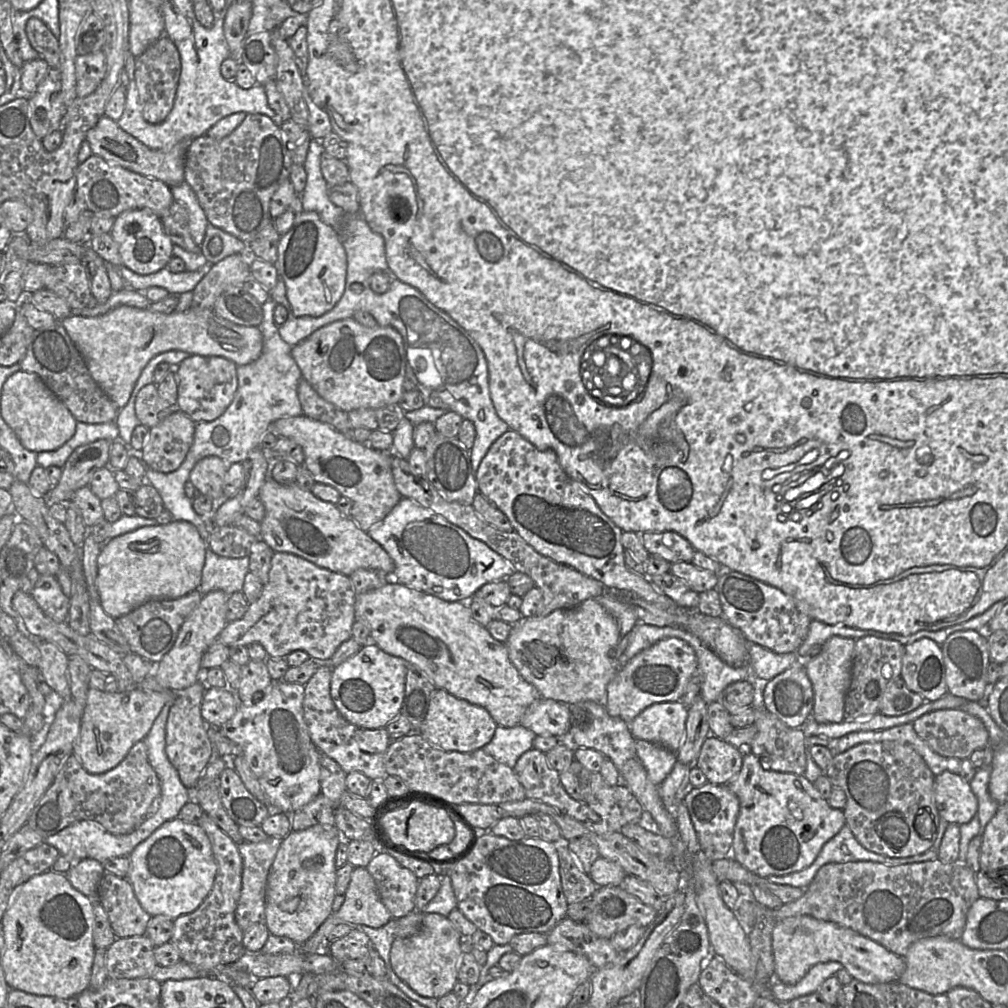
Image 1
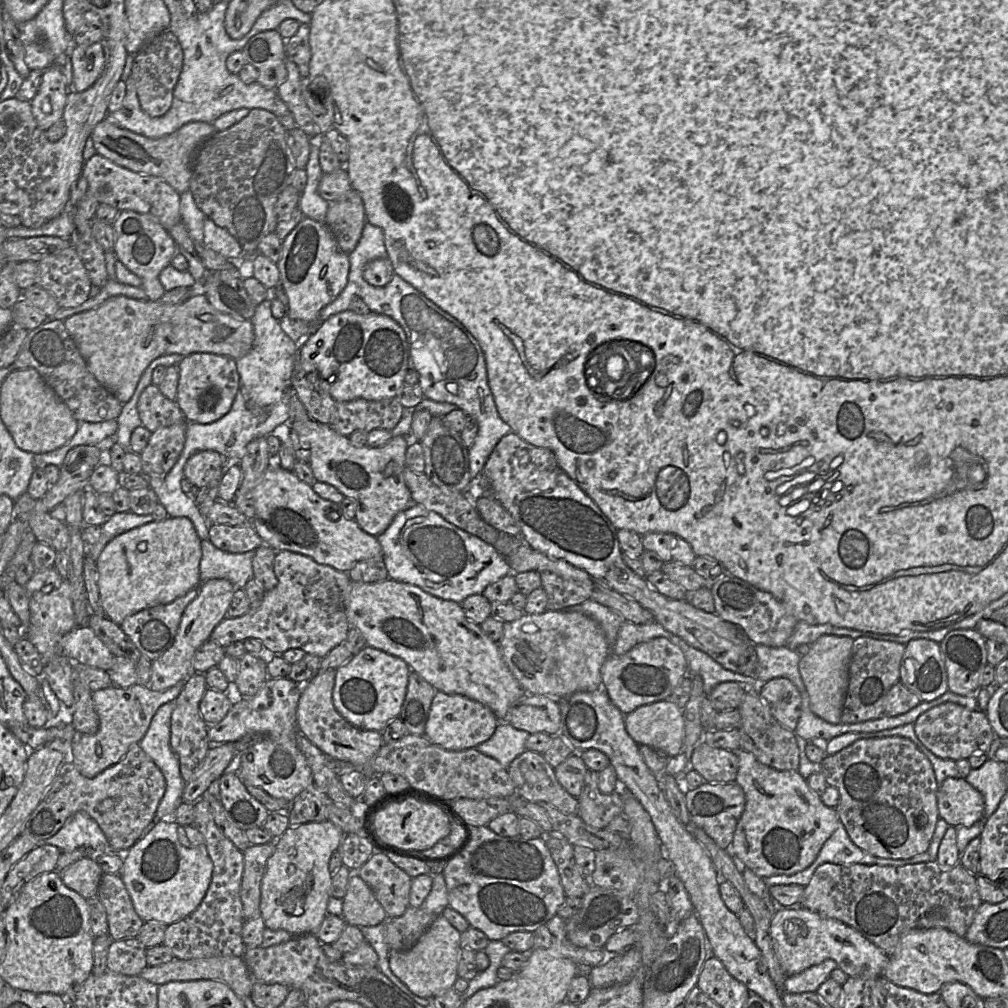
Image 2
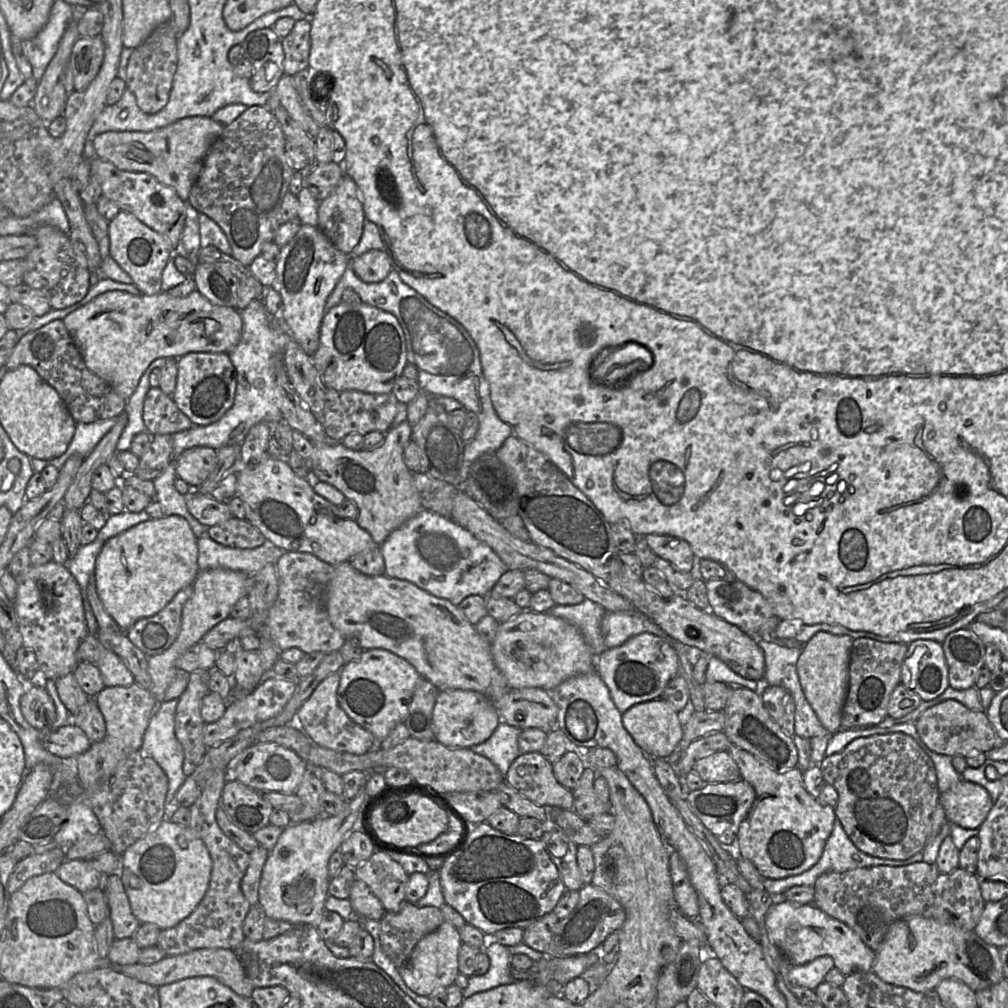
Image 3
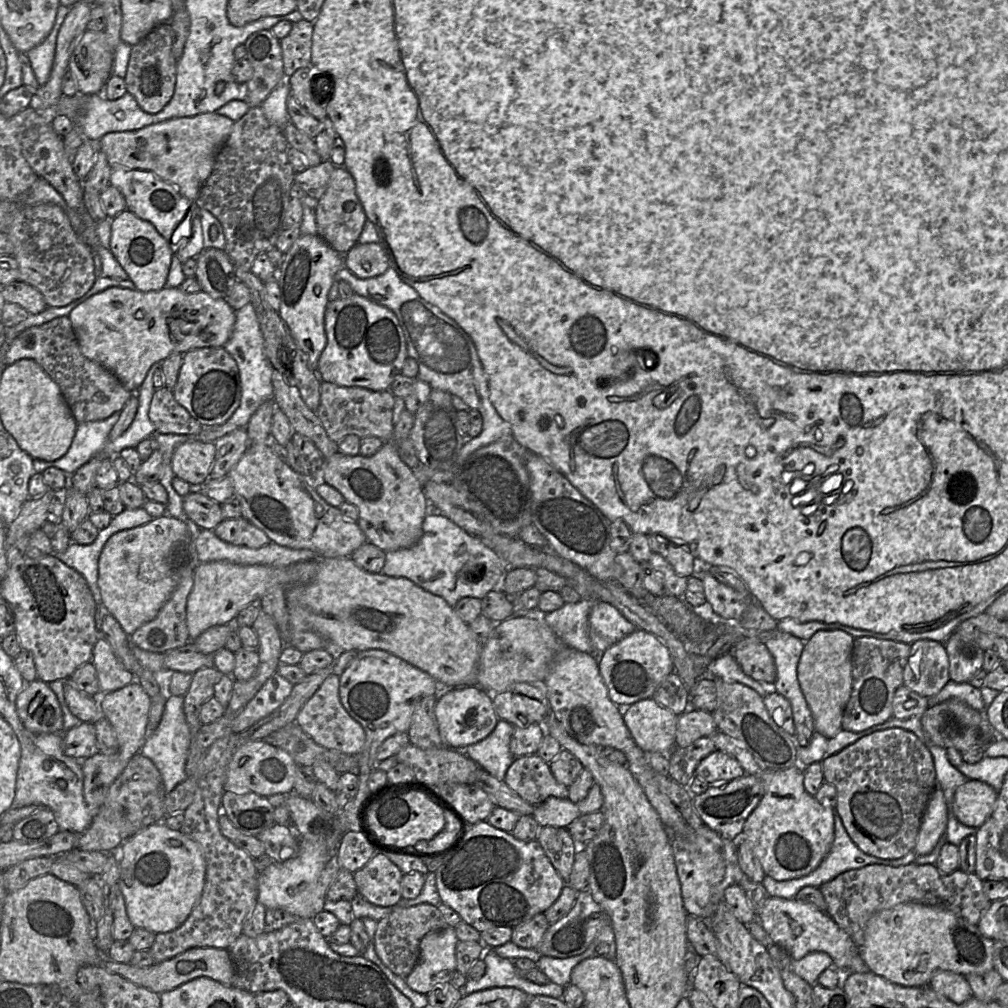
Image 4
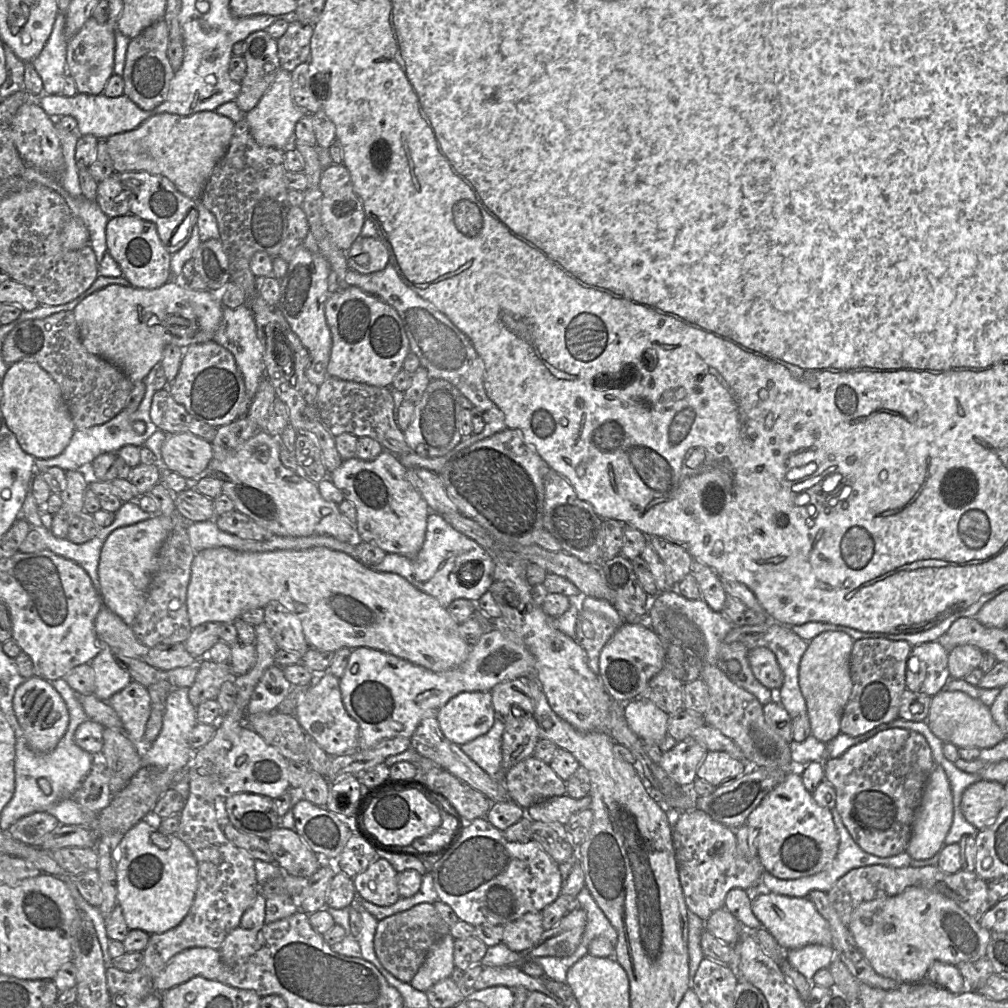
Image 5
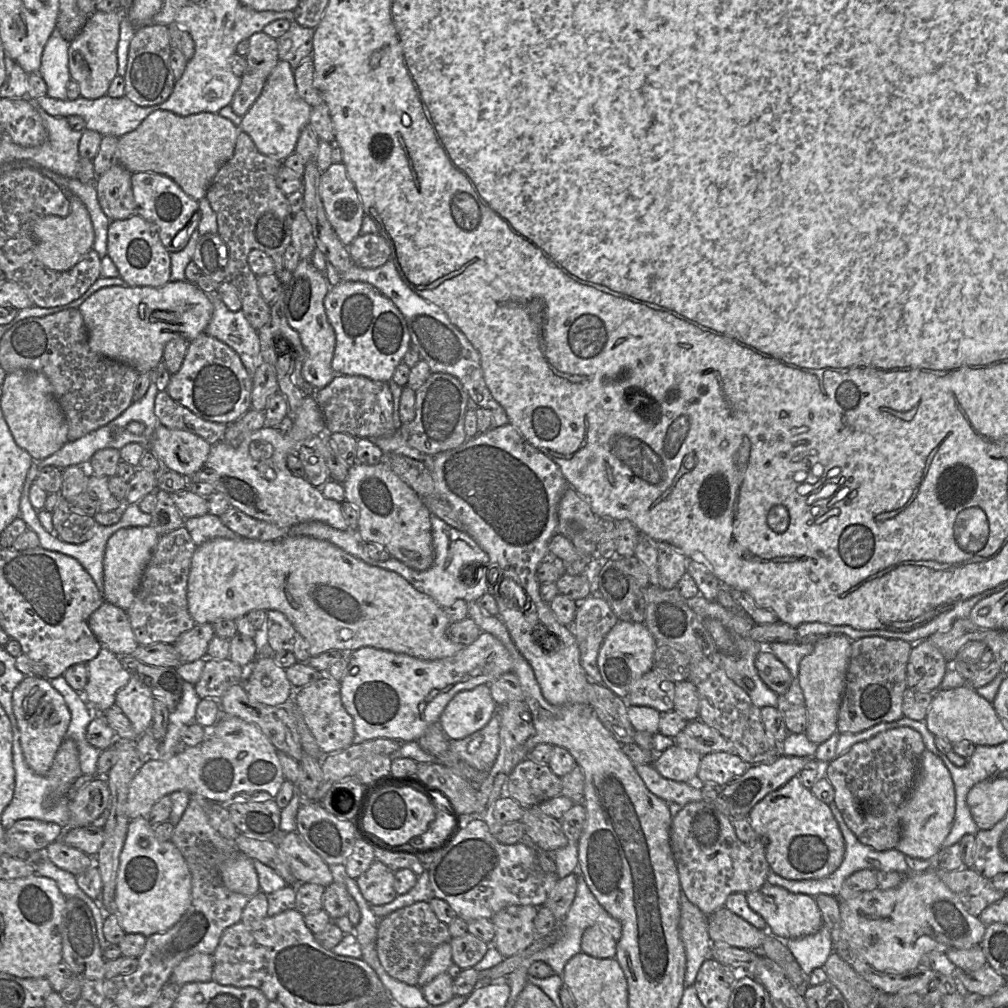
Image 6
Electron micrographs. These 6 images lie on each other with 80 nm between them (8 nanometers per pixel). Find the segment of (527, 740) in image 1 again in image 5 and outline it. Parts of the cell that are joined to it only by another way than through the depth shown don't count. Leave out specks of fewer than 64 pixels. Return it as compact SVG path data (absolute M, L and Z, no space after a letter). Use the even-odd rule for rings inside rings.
M495 712L494 724L486 734L460 746L490 777L503 783L504 772L501 763L504 727L504 717Z

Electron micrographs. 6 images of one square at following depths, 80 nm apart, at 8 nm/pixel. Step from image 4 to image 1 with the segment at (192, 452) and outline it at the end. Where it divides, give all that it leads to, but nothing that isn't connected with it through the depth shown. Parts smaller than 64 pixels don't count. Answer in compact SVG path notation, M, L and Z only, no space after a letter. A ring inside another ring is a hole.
M205 457L195 464L190 472L189 481L202 495L221 502L227 468L228 464L219 457Z

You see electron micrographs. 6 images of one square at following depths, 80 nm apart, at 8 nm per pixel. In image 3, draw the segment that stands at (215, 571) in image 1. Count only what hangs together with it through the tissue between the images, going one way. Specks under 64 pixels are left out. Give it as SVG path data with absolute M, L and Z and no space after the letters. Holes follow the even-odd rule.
M208 530L206 536L197 538L197 545L199 571L223 568L243 572L248 576L255 576L268 564L276 566L281 556L286 553L286 551L275 547L270 542L266 542L263 546L251 550L225 547L212 540L208 535Z

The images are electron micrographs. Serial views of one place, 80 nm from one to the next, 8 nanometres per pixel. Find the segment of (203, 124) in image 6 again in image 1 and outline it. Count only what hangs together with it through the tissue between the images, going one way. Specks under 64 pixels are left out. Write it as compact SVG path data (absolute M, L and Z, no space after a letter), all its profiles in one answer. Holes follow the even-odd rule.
M104 115L87 132L85 141L90 144L94 155L133 172L161 180L169 187L177 186L185 180L185 156L192 140L182 140L167 152L153 150L121 129L116 121Z

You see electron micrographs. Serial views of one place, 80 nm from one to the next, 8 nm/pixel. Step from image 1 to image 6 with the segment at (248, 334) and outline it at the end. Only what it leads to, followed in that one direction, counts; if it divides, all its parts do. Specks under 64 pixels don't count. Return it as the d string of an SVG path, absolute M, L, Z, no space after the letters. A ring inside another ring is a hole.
M169 281L162 287L104 287L88 297L78 309L88 331L91 350L128 364L139 374L153 371L163 361L164 347L170 340L181 338L191 342L203 334L214 310L209 295L189 281Z

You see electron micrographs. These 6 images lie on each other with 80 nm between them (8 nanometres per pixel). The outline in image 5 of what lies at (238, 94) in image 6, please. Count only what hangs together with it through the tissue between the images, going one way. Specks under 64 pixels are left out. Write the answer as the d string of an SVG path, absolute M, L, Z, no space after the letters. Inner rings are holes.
M265 30L251 33L244 41L246 51L246 75L241 81L241 90L236 98L245 114L252 110L269 89L281 69L277 40Z

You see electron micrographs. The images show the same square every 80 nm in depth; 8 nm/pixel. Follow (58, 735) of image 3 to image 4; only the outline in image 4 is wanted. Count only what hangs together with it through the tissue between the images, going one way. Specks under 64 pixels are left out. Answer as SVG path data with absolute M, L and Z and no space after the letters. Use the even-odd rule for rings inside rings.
M81 722L66 732L62 744L66 756L83 760L99 752L94 724Z

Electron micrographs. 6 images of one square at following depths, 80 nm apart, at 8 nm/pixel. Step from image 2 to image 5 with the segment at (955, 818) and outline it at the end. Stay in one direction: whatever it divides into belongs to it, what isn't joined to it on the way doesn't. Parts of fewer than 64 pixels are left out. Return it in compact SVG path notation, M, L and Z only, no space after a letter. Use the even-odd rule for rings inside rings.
M981 779L964 790L960 809L970 824L982 830L995 822L1004 804L1004 785Z

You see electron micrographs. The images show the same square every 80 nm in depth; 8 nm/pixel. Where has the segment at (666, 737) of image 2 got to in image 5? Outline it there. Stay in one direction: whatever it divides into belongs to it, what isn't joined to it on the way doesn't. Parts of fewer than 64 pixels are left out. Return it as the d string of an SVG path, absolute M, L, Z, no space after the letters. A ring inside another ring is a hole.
M647 699L624 704L629 728L644 742L661 743L667 736L669 715Z

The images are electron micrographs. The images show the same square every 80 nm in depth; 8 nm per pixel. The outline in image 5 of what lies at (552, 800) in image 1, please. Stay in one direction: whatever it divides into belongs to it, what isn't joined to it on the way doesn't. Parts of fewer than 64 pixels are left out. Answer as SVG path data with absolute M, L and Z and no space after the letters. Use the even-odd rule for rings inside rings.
M533 756L518 762L506 772L504 786L510 800L523 809L566 794L565 782L549 764Z

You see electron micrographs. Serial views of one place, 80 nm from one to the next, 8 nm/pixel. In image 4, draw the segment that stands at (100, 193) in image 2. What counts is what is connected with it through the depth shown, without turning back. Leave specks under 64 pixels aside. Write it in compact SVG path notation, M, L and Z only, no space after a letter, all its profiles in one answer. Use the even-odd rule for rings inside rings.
M112 168L109 185L117 188L125 198L126 208L142 220L151 223L167 241L171 251L176 253L184 247L192 234L193 203L182 196L170 183L154 173L143 170Z

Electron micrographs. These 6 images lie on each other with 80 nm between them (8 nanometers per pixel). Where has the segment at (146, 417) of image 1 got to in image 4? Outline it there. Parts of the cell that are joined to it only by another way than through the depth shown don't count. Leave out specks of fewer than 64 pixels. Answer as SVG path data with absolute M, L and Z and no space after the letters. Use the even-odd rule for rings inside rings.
M164 387L155 390L148 416L155 433L197 435L203 426L194 419L173 397L172 390Z

